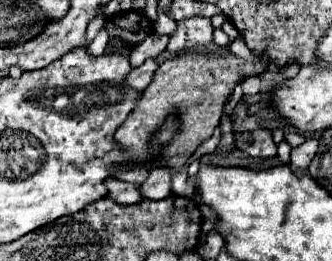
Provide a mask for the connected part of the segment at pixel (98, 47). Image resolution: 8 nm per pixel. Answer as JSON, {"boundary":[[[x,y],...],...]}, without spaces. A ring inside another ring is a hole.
{"boundary":[[[105,28],[99,31],[98,35],[87,45],[87,53],[89,55],[93,55],[93,57],[99,57],[99,55],[103,55],[103,51],[107,46],[109,41],[109,34]]]}

